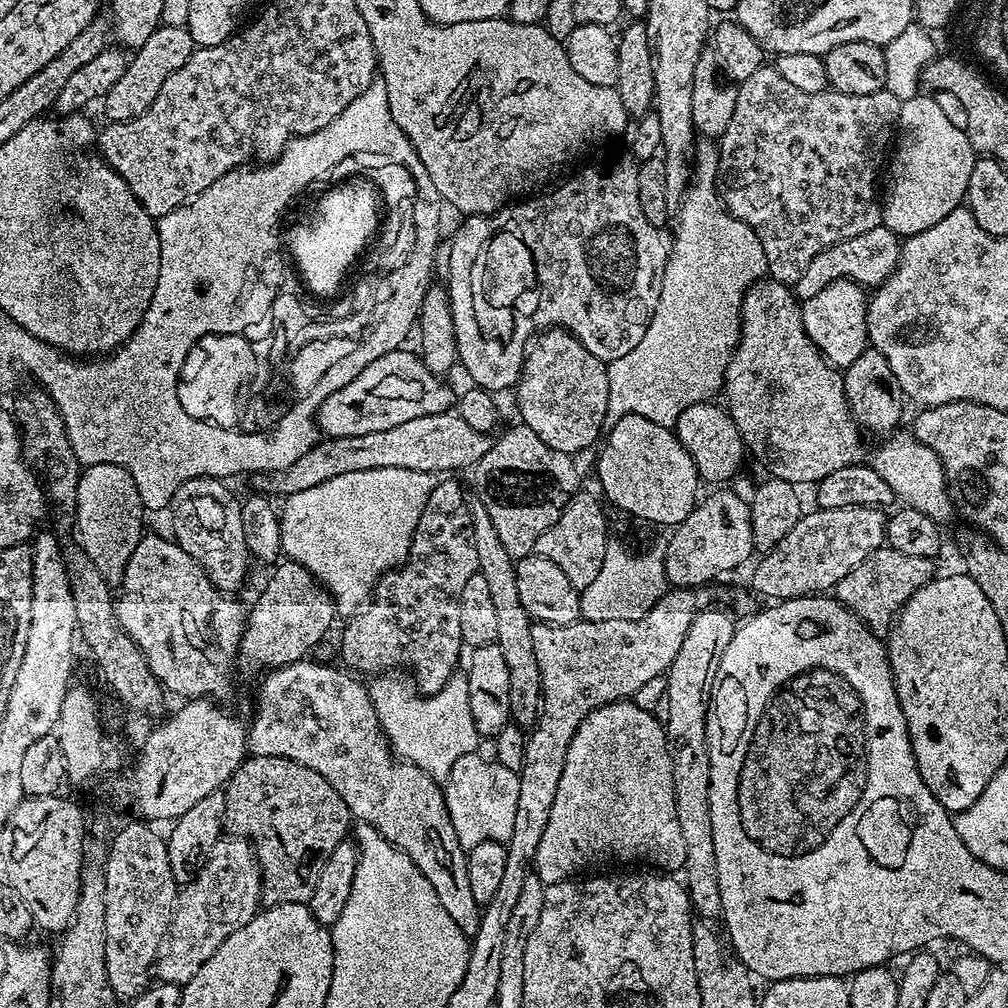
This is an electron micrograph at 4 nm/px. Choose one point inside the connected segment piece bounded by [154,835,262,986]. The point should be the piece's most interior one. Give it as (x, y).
(225, 894)

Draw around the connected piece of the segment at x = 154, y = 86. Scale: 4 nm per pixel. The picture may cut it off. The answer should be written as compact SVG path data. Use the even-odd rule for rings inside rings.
M161 23L160 27L154 30L154 34L150 34L150 38L146 38L146 42L142 42L142 46L131 53L126 74L122 74L122 78L118 78L118 82L114 82L114 86L110 86L110 90L104 95L102 107L108 115L107 119L115 122L138 118L138 114L146 111L150 102L158 98L162 82L166 82L166 78L170 78L174 70L186 66L193 51L192 36L187 27L179 28Z

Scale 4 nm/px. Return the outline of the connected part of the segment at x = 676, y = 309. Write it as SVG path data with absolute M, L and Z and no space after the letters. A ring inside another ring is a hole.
M712 142L701 143L694 153L692 182L678 208L680 221L676 224L676 237L670 240L668 265L650 326L646 326L642 342L638 342L630 354L607 365L609 421L626 418L626 414L638 414L650 422L672 426L686 406L711 401L715 397L712 395L715 392L717 395L724 387L724 371L736 343L740 341L740 307L749 288L757 280L765 279L768 263L762 242L758 242L758 234L754 234L746 222L731 216L724 207L718 191L719 171L717 145Z

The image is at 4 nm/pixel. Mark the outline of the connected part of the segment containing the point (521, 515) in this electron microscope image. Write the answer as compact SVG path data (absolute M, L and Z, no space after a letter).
M516 422L513 428L506 429L500 437L497 435L493 439L490 450L486 450L484 457L474 466L475 495L482 506L486 506L486 514L490 514L490 522L494 522L494 530L498 530L502 546L506 546L506 554L513 558L533 555L538 538L542 538L542 534L546 534L546 530L550 530L550 526L558 522L558 514L562 514L570 498L581 487L580 476L576 473L576 464L572 460L575 459L569 453L546 446L546 442L542 442L542 438L534 434L534 430L530 430L523 422Z

